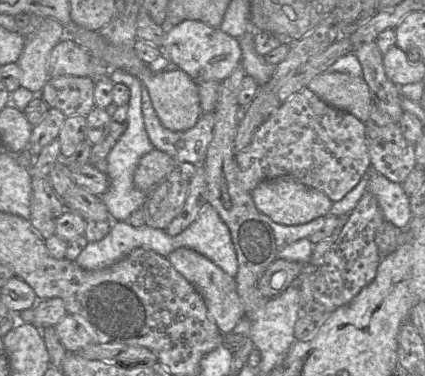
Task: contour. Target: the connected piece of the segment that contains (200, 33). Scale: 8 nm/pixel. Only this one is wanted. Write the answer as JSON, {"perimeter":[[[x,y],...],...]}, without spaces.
{"perimeter":[[[184,20],[178,25],[167,26],[161,53],[171,65],[186,72],[195,81],[222,82],[231,75],[241,61],[240,41],[219,27],[213,27],[198,20]]]}

